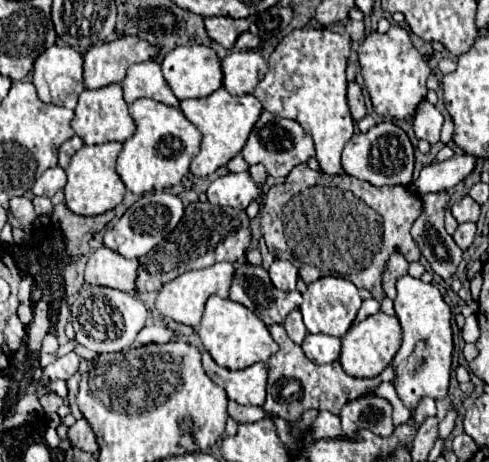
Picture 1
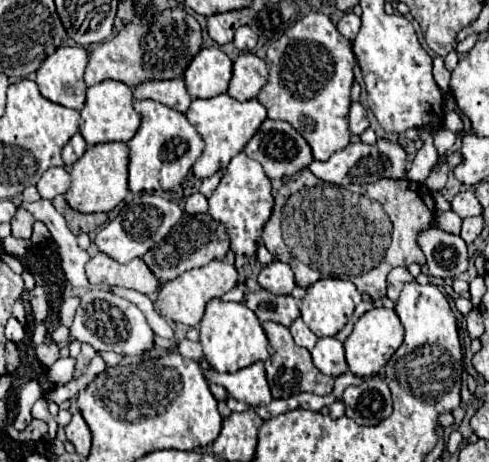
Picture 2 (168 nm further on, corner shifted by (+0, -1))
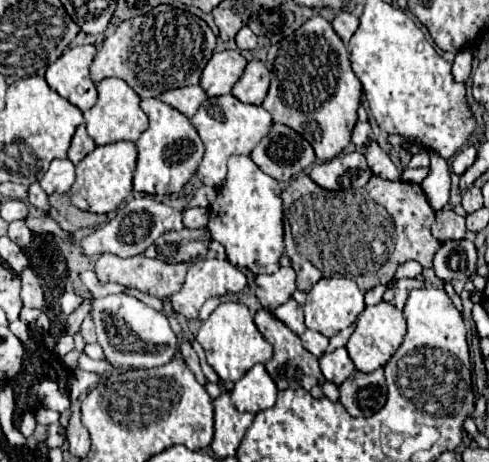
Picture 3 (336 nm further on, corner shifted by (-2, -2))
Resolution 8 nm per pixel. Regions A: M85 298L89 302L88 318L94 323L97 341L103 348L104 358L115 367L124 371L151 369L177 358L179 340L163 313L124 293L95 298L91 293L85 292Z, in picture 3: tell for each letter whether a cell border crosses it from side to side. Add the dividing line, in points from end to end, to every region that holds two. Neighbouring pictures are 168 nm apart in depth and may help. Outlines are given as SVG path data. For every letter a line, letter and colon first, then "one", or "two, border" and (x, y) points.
A: one

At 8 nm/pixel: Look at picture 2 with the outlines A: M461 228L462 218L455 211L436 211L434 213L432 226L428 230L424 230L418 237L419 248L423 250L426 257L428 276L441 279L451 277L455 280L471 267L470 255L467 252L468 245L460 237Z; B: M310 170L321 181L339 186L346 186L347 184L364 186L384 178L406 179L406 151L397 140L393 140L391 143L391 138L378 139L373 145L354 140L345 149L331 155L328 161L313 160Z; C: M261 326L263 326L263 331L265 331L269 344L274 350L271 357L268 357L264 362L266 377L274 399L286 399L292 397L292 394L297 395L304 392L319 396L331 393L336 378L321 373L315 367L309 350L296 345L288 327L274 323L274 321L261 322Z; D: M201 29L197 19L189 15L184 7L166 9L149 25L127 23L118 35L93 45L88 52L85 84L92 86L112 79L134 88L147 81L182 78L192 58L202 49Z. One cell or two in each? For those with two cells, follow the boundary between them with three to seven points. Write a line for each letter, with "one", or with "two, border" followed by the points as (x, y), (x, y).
A: two, border (432, 226), (446, 232), (459, 236)
B: one
C: one
D: one

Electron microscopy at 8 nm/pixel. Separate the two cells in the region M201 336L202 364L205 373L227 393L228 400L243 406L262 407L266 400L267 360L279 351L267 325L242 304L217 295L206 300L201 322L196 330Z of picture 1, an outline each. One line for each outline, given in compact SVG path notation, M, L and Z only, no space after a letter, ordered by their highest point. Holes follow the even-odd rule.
M217 295L206 300L201 322L196 330L196 336L201 336L200 344L203 350L209 352L215 363L229 370L243 370L258 362L267 363L270 356L279 351L279 346L273 340L267 325L259 319L252 310L242 304Z
M202 350L205 373L227 393L228 400L243 406L262 407L266 400L268 367L264 362L252 364L243 370L219 367L211 354Z

